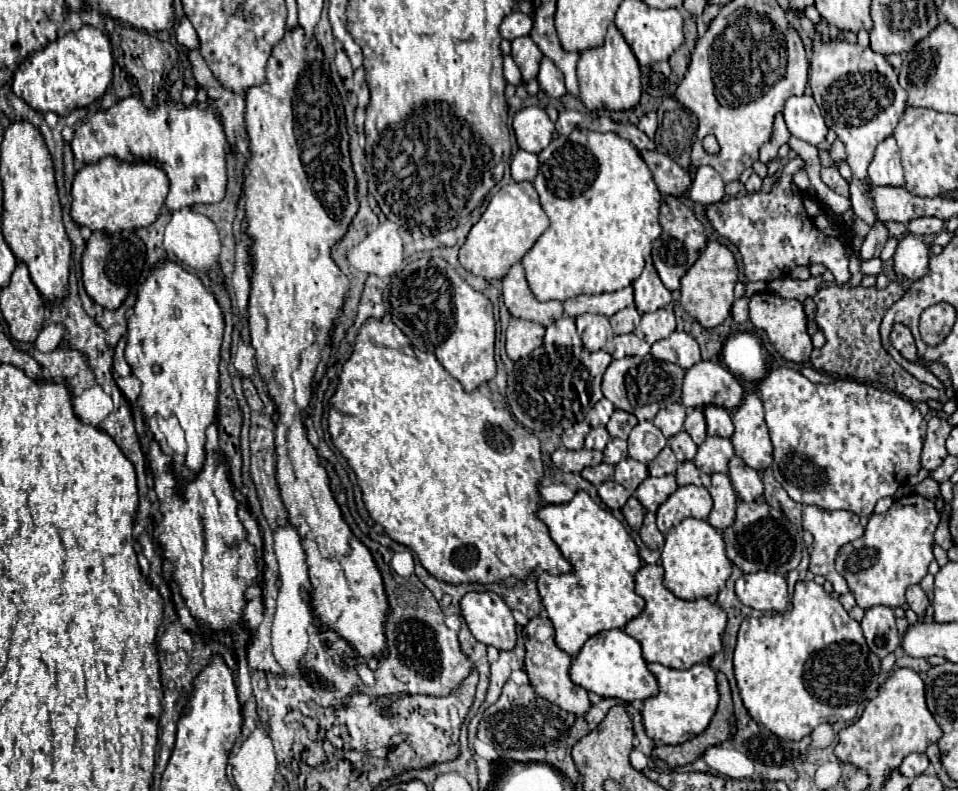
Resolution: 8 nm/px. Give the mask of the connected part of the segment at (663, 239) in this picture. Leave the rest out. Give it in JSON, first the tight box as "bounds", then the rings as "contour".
{"bounds":[653,196,707,290],"contour":[[[671,196],[663,200],[659,220],[661,220],[663,232],[653,244],[653,264],[655,264],[663,284],[669,290],[677,290],[681,276],[693,266],[693,262],[699,258],[699,254],[707,246],[707,232],[705,232],[705,226],[701,224],[701,220],[695,216],[695,212]]]}

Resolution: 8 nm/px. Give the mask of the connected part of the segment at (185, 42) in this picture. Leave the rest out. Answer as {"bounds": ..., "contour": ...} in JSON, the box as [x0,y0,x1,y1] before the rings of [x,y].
{"bounds":[175,18,199,48],"contour":[[[181,18],[175,26],[175,42],[185,48],[199,48],[199,40],[195,36],[195,30],[187,18]]]}

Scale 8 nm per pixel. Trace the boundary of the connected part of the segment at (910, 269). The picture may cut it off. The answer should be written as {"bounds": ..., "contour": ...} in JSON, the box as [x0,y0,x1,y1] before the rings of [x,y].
{"bounds":[893,232,929,280],"contour":[[[907,232],[897,244],[893,262],[899,276],[905,276],[907,280],[919,280],[927,274],[929,246],[923,242],[923,238]]]}

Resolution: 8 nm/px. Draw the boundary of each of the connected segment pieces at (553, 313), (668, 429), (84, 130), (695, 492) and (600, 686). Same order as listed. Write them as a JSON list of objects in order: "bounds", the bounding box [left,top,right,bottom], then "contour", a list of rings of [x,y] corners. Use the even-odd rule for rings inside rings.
[{"bounds":[503,262,563,326],"contour":[[[521,262],[513,264],[507,276],[503,278],[503,302],[509,308],[511,316],[539,322],[543,326],[549,326],[563,316],[563,302],[557,302],[557,300],[539,302],[533,296],[525,280],[525,270]]]},{"bounds":[653,402,687,438],"contour":[[[675,402],[675,404],[659,410],[653,424],[663,432],[665,438],[671,438],[683,430],[685,416],[687,416],[687,408],[681,402]]]},{"bounds":[71,96,227,210],"contour":[[[127,96],[107,110],[89,114],[81,126],[75,128],[71,140],[75,158],[85,164],[99,162],[107,156],[127,162],[151,160],[159,164],[171,180],[171,190],[165,202],[169,210],[223,200],[227,186],[225,144],[227,136],[223,132],[223,118],[211,98],[207,98],[205,108],[199,108],[197,102],[185,106],[177,100],[147,108],[143,100],[135,96]]]},{"bounds":[657,486,713,532],"contour":[[[681,486],[657,510],[657,526],[665,532],[685,518],[707,520],[713,500],[703,486]]]},{"bounds":[569,630,659,702],"contour":[[[605,630],[591,636],[591,640],[587,640],[583,650],[573,660],[569,674],[575,684],[603,698],[633,702],[633,700],[647,700],[651,696],[657,696],[659,692],[657,680],[649,672],[647,662],[641,654],[641,644],[635,638],[627,636],[623,630]]]}]

